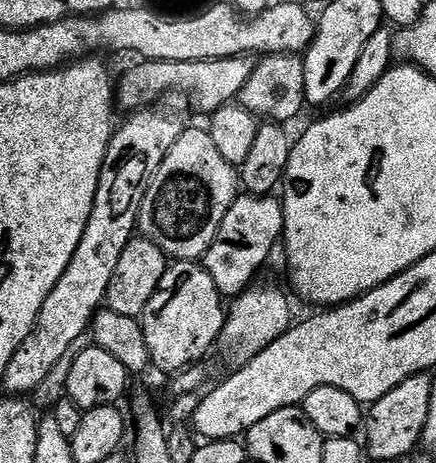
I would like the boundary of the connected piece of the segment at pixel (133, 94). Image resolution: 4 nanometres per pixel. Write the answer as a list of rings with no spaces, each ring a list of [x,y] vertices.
[[[252,56],[228,57],[214,61],[147,61],[136,62],[115,85],[115,101],[128,111],[140,111],[162,100],[164,93],[174,89],[186,93],[189,101],[204,115],[212,115],[219,107],[232,105],[240,98],[244,84],[251,77],[255,61]]]

